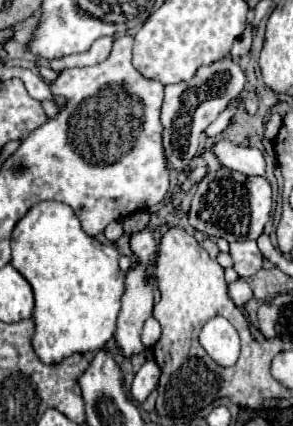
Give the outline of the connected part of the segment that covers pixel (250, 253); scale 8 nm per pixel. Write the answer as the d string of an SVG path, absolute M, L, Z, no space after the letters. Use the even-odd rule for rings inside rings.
M235 241L231 243L231 257L233 257L233 267L241 277L251 277L255 275L261 267L265 257L261 255L257 241Z

